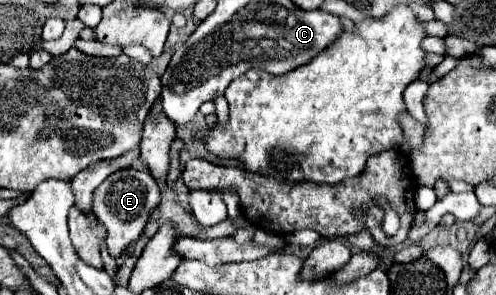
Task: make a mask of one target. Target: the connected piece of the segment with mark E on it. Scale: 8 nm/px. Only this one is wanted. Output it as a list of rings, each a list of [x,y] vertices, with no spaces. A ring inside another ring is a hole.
[[[122,169],[122,171],[116,171],[114,175],[108,175],[98,185],[98,189],[94,191],[94,197],[92,197],[92,213],[98,217],[98,221],[104,223],[104,227],[108,231],[106,243],[108,243],[108,251],[114,259],[118,259],[130,243],[138,241],[140,233],[144,231],[144,227],[148,223],[152,209],[158,203],[160,203],[158,183],[146,171]]]

